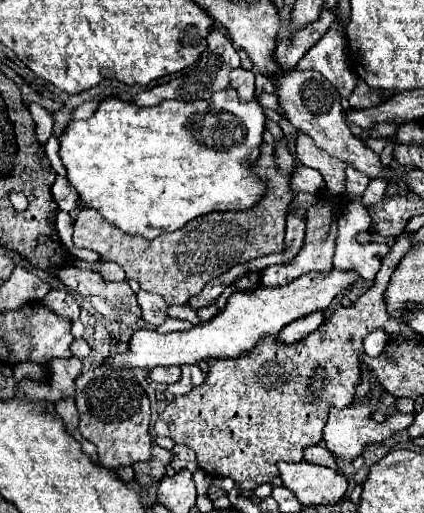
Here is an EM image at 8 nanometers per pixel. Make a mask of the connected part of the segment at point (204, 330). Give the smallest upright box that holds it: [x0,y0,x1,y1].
[104,270,358,368]

